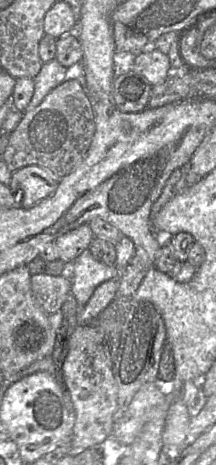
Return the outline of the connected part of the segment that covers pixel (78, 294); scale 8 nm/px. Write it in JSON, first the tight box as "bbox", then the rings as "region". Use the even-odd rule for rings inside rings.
{"bbox":[68,250,121,306],"region":[[[84,250],[71,264],[68,276],[72,280],[71,293],[80,306],[84,306],[95,288],[104,281],[119,278],[121,271],[115,265],[97,260],[90,250]]]}

